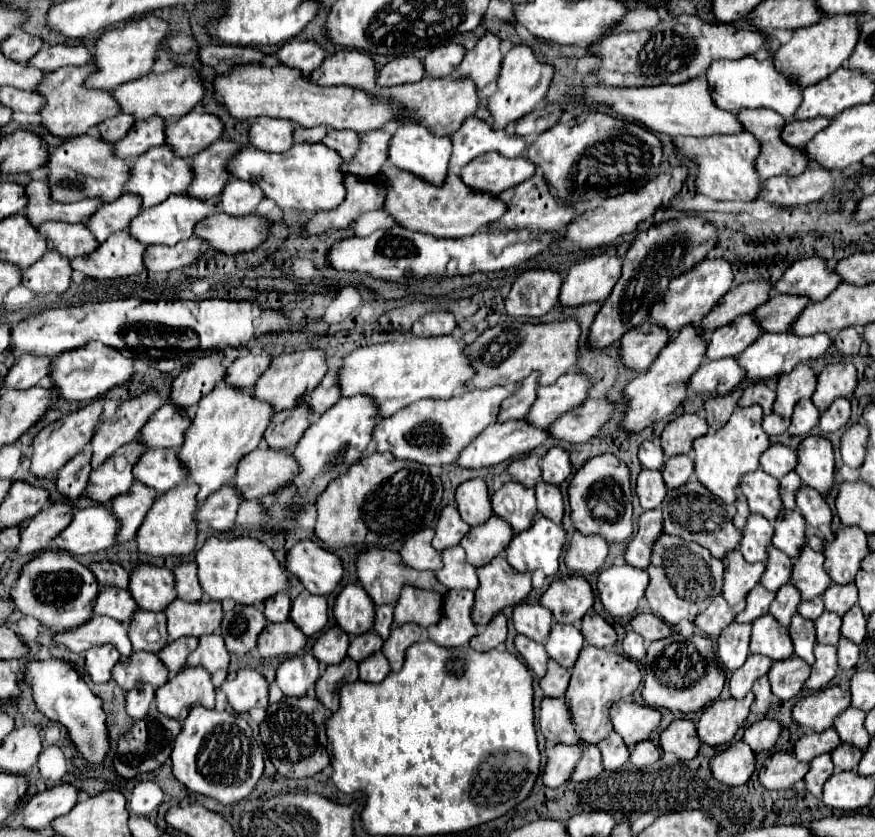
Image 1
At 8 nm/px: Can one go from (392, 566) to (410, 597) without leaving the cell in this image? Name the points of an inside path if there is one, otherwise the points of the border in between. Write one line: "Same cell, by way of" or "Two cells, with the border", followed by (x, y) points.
Two cells, with the border (393, 604), (396, 604), (403, 586), (407, 584), (417, 588), (431, 589), (443, 594)

